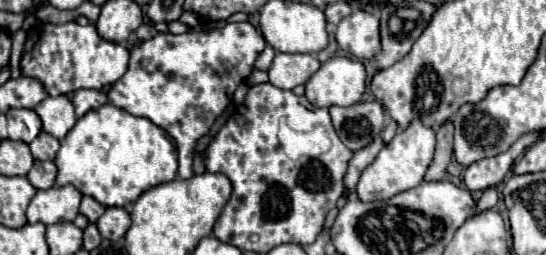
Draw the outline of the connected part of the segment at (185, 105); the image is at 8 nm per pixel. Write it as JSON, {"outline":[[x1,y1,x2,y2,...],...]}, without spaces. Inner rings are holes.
{"outline":[[249,22,227,24,211,32,159,34,131,48,129,70,107,92,117,108,149,118,177,144,179,178,193,176,195,142,209,132,215,118,232,100,237,84,251,74,257,54,265,48,261,32]]}

